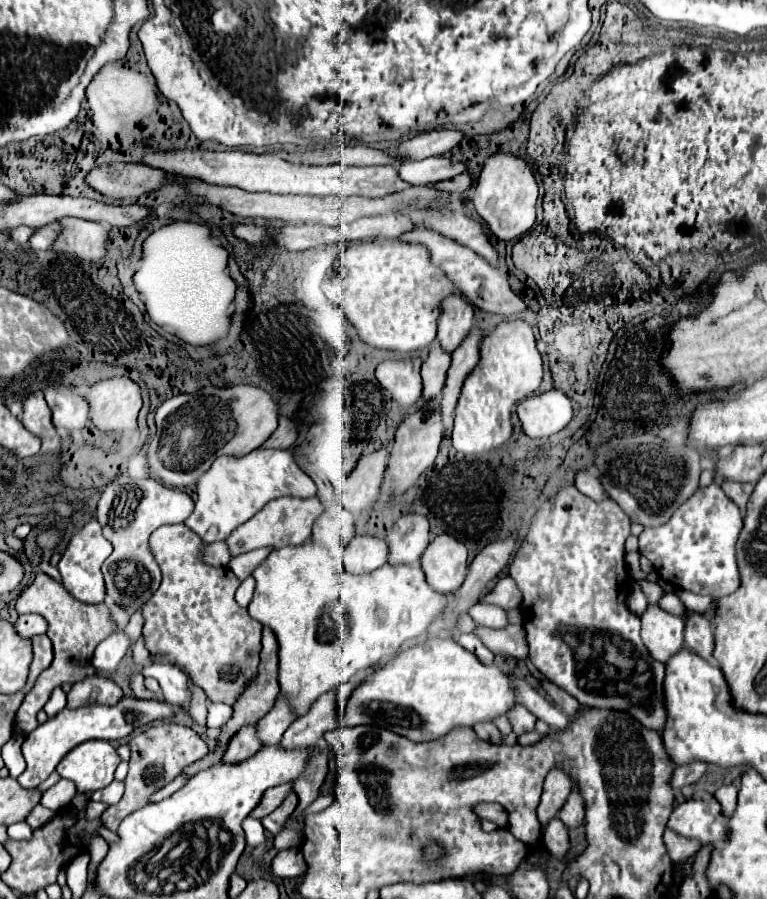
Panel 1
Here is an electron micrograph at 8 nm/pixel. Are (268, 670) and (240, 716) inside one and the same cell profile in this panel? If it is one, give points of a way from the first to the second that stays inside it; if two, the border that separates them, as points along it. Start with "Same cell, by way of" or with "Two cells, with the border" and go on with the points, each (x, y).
Same cell, by way of (252, 693)

